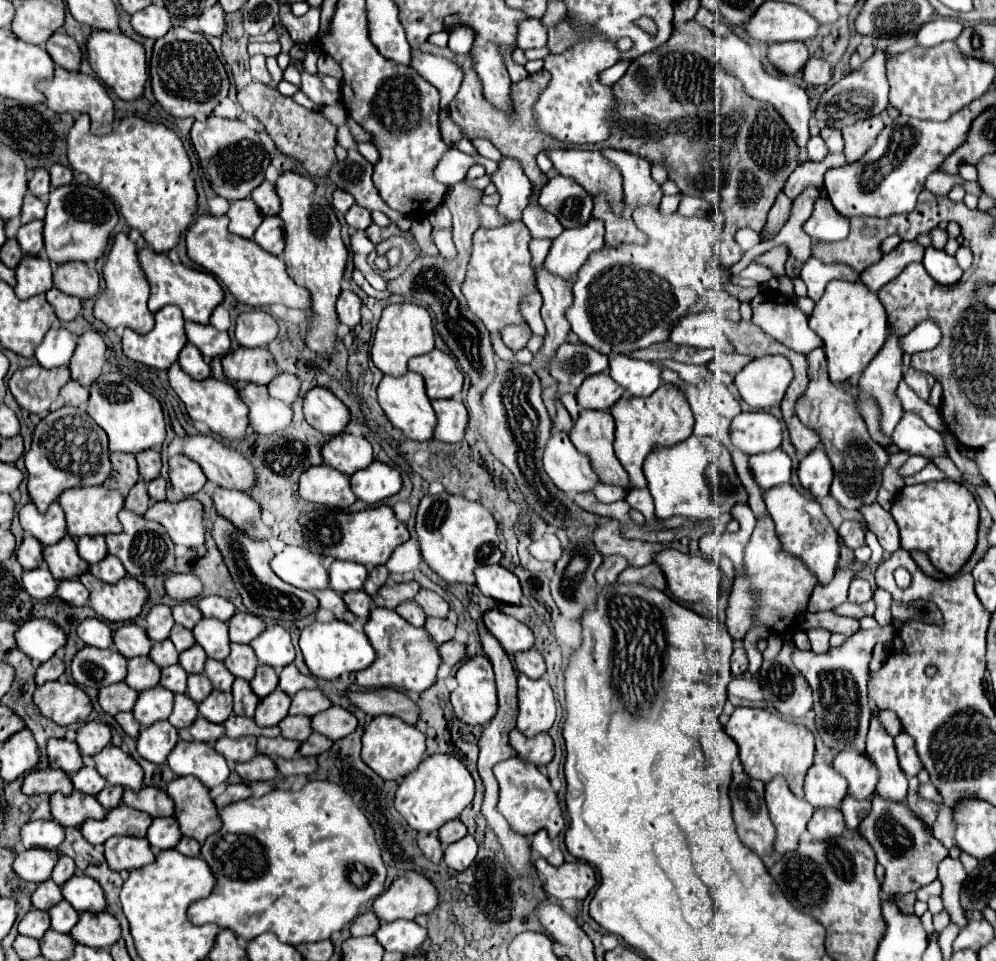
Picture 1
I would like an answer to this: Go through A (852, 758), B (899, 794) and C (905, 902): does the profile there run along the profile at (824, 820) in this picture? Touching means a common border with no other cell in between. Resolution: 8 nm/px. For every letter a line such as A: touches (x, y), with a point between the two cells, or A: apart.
A: apart
B: apart
C: apart

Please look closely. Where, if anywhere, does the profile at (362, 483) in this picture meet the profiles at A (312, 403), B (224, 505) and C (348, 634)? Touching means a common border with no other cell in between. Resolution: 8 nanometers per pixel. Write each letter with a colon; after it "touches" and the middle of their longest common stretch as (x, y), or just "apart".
A: apart
B: apart
C: apart

